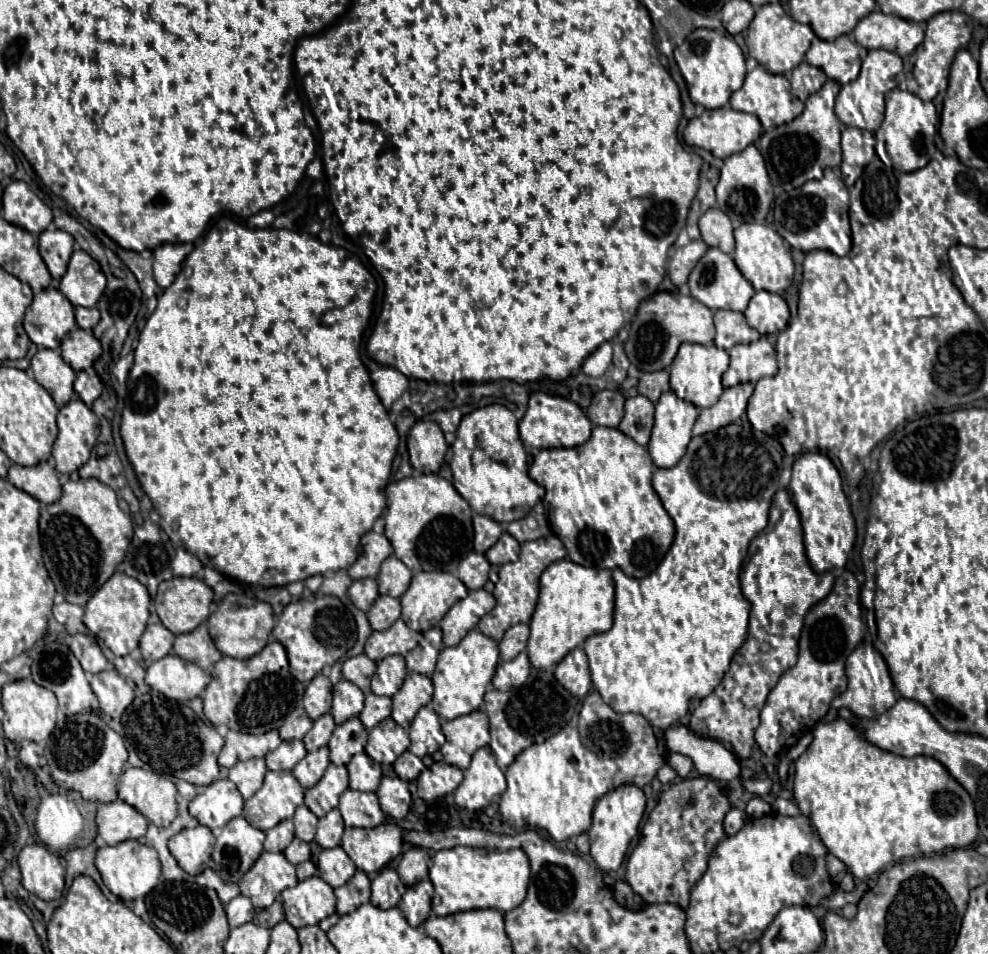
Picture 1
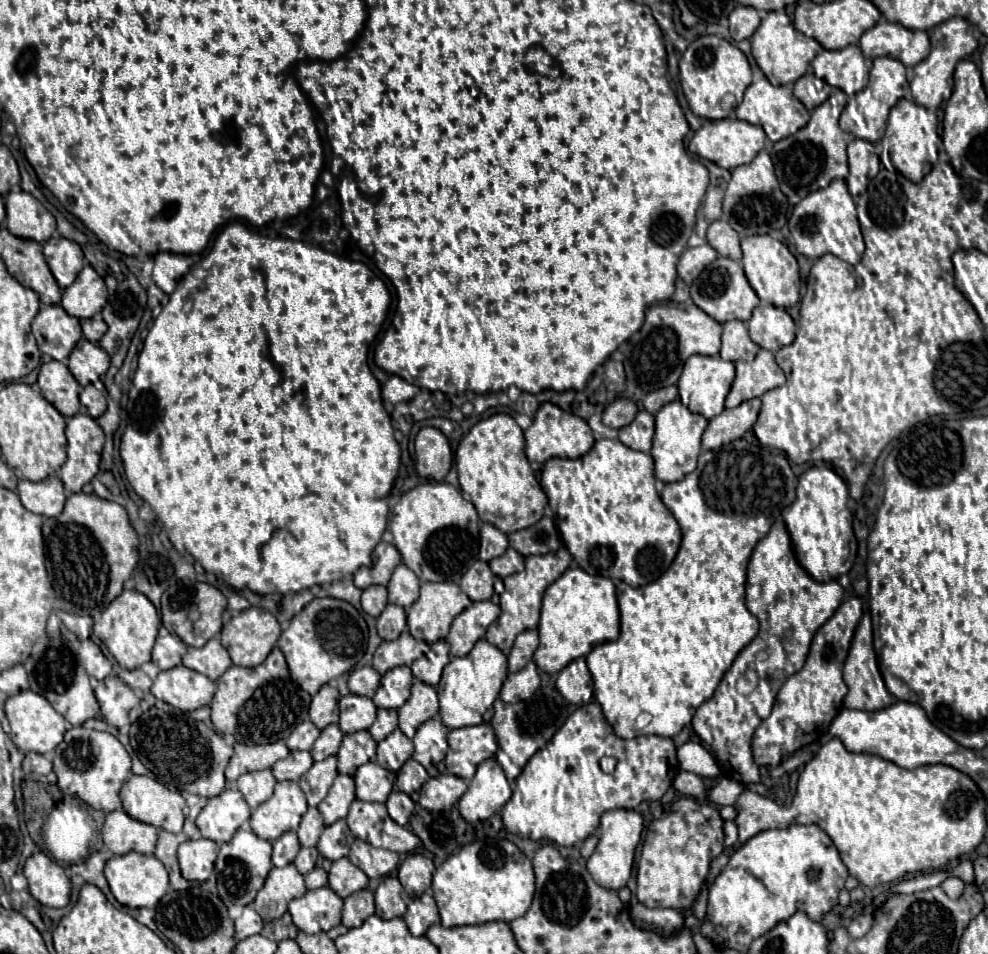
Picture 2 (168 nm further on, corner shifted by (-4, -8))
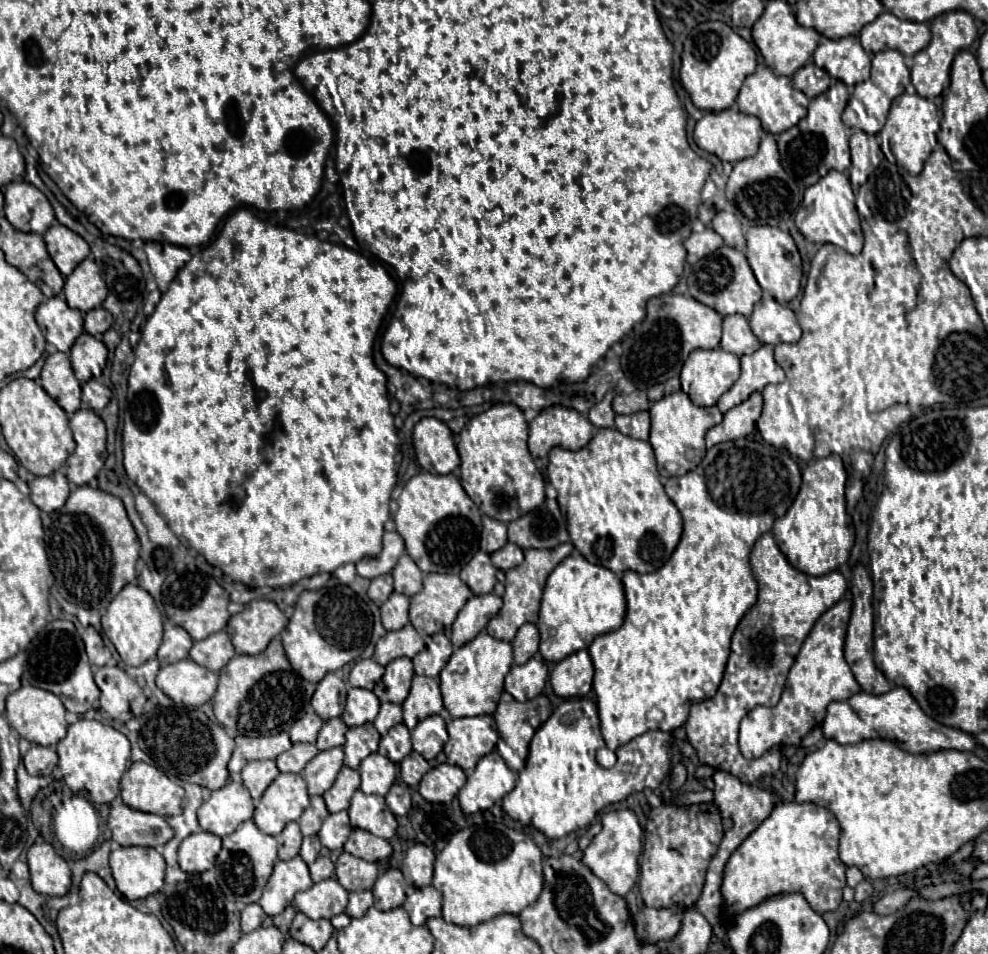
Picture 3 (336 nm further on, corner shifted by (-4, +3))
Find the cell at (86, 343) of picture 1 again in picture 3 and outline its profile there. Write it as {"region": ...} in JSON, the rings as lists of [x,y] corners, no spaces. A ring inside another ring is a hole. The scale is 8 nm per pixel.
{"region":[[[81,333],[77,341],[71,347],[71,365],[79,381],[89,381],[95,375],[99,375],[107,363],[107,347],[99,337],[93,337],[89,333]]]}

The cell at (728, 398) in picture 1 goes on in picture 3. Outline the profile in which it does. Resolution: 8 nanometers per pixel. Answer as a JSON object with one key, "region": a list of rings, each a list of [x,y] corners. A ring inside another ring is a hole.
{"region":[[[751,393],[741,405],[729,409],[723,415],[723,421],[713,429],[709,429],[709,433],[705,435],[707,447],[713,447],[721,441],[733,441],[749,435],[755,429],[755,423],[761,415],[761,407],[763,407],[761,393]]]}

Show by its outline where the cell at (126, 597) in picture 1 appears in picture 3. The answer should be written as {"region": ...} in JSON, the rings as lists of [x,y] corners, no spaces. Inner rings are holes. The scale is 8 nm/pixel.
{"region":[[[135,583],[125,585],[125,589],[121,589],[121,593],[111,601],[107,613],[101,617],[101,627],[109,641],[115,645],[121,659],[131,667],[139,667],[147,659],[151,659],[157,653],[163,637],[161,611],[157,609],[153,597]]]}

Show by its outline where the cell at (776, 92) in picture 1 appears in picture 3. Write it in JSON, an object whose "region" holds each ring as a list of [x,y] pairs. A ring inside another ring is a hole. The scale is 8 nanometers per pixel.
{"region":[[[767,67],[761,69],[761,71],[755,71],[753,75],[749,75],[739,91],[739,97],[737,97],[737,105],[739,105],[739,111],[741,113],[747,113],[747,115],[755,115],[761,119],[761,125],[767,133],[783,133],[785,129],[797,125],[797,121],[801,117],[805,117],[807,113],[807,105],[809,105],[809,99],[799,91],[795,89],[791,77],[779,77],[779,75],[773,75]]]}

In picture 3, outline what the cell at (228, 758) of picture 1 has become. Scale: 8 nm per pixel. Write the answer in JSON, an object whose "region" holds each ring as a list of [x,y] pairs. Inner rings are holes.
{"region":[[[279,733],[273,737],[235,737],[235,751],[229,761],[229,773],[239,773],[249,761],[255,759],[275,759],[283,751],[291,749],[291,739],[287,733]]]}

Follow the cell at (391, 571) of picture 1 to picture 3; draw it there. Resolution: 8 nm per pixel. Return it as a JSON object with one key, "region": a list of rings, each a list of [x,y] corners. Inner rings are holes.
{"region":[[[403,553],[399,557],[391,575],[395,579],[395,591],[397,593],[403,593],[405,597],[413,597],[415,593],[421,591],[423,575],[421,575],[419,567],[415,565],[415,561],[407,553]]]}

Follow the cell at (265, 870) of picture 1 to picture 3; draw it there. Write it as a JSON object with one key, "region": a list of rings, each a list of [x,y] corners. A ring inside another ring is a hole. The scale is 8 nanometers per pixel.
{"region":[[[301,857],[289,861],[277,861],[275,869],[263,889],[259,905],[267,915],[279,915],[287,905],[291,905],[297,891],[305,891],[313,885],[309,869]]]}

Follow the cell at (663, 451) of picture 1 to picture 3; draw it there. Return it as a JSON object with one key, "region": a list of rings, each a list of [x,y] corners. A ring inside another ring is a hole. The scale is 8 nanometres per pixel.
{"region":[[[683,391],[665,395],[661,401],[655,401],[649,409],[651,413],[651,439],[657,469],[663,477],[679,477],[695,469],[705,455],[705,431],[717,425],[723,419],[723,413],[717,407],[697,407],[685,397]]]}

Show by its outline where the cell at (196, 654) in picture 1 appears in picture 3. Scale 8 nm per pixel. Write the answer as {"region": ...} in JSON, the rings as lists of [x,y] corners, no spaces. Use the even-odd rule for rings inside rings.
{"region":[[[225,631],[213,633],[207,639],[195,641],[189,651],[189,659],[193,659],[195,663],[199,663],[211,671],[219,671],[223,665],[227,665],[227,661],[233,655],[235,655],[235,649]]]}

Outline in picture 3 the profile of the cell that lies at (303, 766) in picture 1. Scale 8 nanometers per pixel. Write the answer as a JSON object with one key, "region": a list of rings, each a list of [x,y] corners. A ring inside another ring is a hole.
{"region":[[[341,747],[319,751],[317,757],[313,757],[301,773],[303,779],[307,781],[309,795],[323,795],[333,785],[341,767],[343,767]]]}

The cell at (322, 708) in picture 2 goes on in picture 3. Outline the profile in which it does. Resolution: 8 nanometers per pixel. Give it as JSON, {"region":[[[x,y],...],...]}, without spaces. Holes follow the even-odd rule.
{"region":[[[327,673],[317,683],[315,695],[311,699],[311,707],[323,721],[339,717],[343,713],[343,689],[345,683],[335,673]]]}

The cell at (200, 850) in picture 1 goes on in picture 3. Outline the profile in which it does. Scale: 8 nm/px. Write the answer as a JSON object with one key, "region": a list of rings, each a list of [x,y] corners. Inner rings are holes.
{"region":[[[199,831],[185,837],[179,845],[179,867],[185,873],[203,873],[215,865],[221,851],[221,837]]]}

